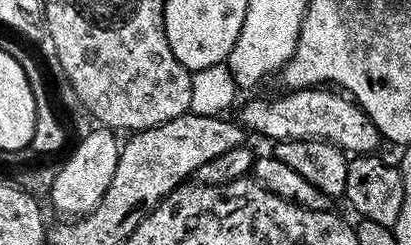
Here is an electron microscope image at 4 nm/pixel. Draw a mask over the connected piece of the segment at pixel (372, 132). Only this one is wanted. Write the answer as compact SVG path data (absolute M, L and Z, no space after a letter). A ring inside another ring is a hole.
M296 89L292 95L284 95L281 99L276 99L272 104L252 103L244 111L244 119L260 135L265 135L268 139L275 141L310 141L317 139L332 143L345 154L354 157L368 157L382 144L382 136L372 118L361 110L359 106L345 96L327 95L329 92L324 89Z

